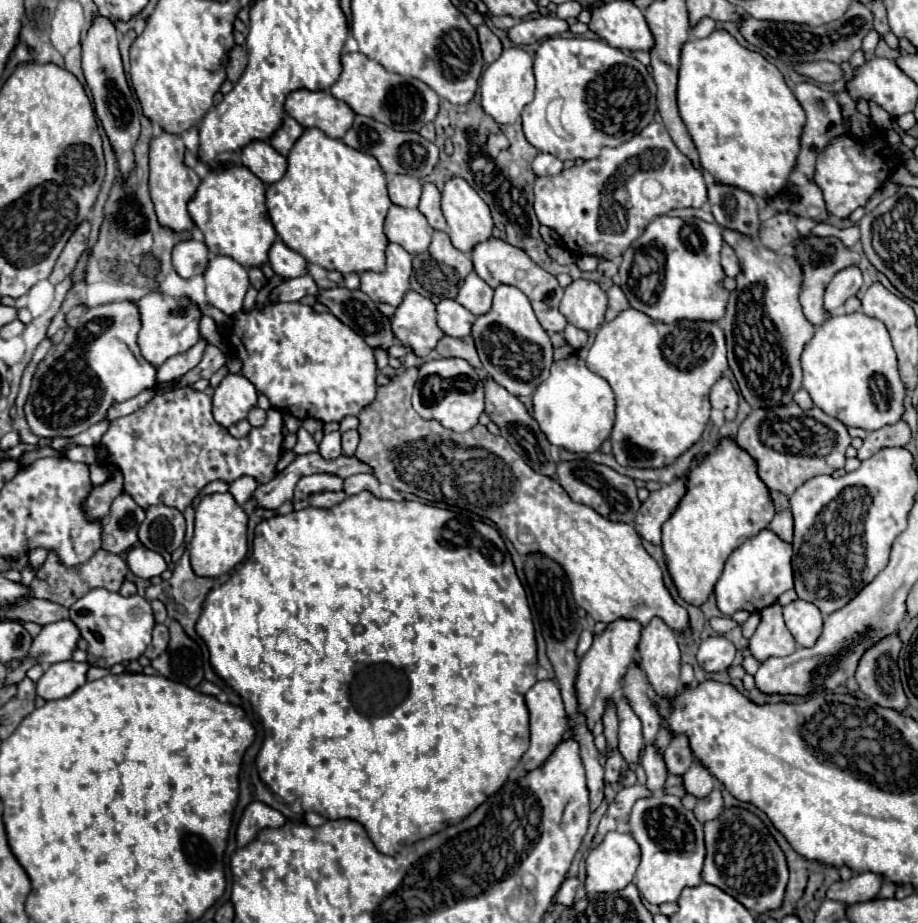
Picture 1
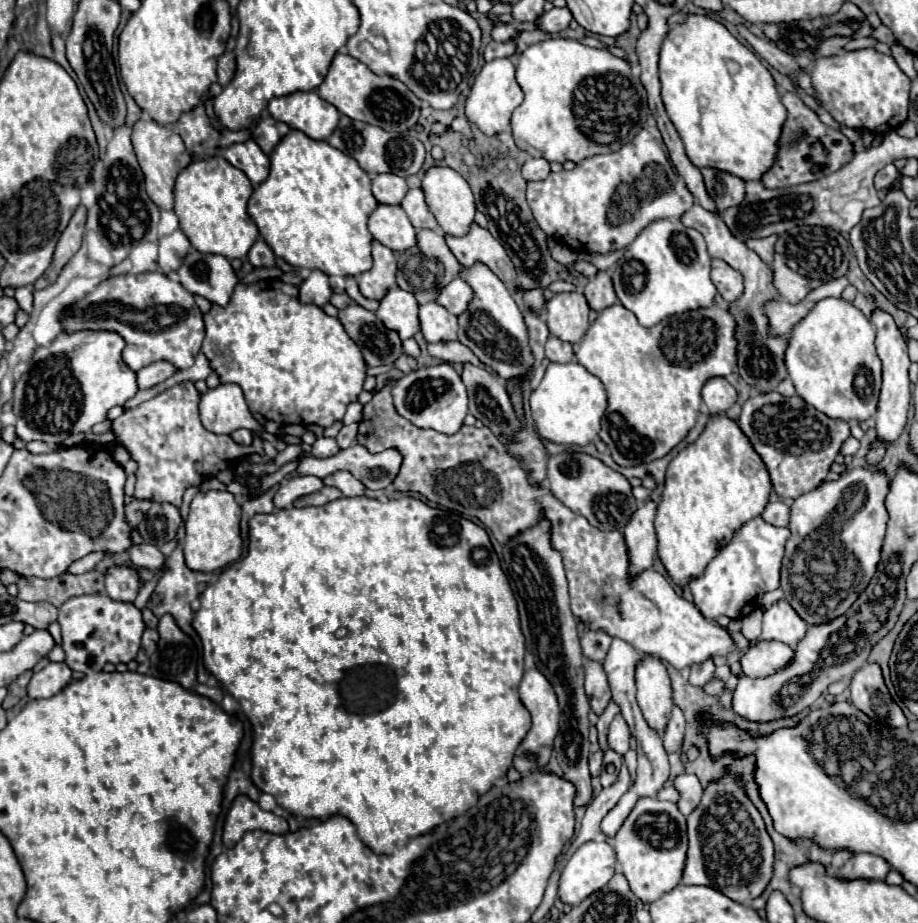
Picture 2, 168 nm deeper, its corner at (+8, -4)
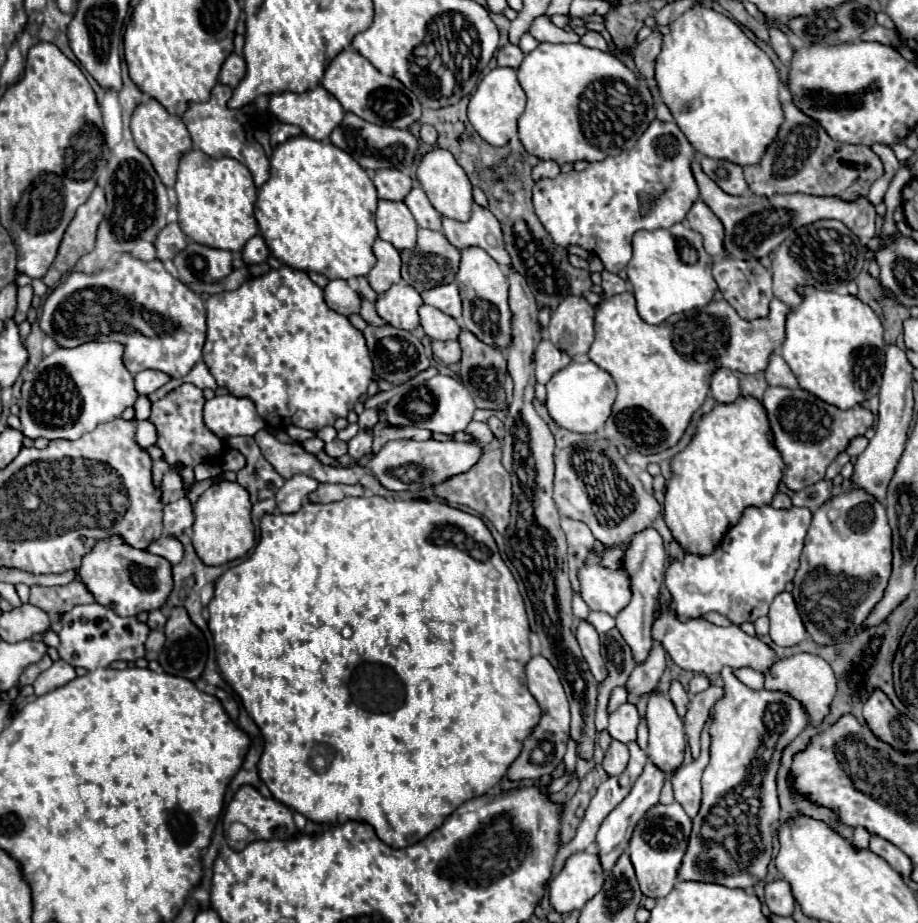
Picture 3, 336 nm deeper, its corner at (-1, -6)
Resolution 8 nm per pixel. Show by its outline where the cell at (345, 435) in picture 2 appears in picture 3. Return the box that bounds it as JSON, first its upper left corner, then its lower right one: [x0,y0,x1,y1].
[358,405,384,431]

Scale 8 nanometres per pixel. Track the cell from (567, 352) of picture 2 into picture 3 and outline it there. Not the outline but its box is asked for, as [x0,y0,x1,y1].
[534,339,572,383]

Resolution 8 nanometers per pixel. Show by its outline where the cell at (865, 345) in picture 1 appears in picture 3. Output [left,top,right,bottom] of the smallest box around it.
[780,285,886,409]

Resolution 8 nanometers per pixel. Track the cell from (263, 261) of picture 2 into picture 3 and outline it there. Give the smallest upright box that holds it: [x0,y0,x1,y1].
[242,233,270,265]

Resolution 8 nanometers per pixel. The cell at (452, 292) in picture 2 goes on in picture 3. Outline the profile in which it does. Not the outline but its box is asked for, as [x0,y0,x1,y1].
[422,283,462,319]

